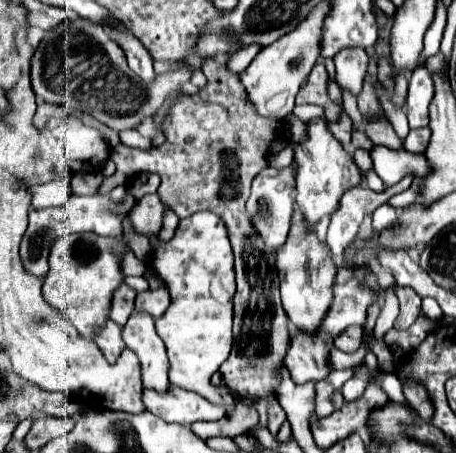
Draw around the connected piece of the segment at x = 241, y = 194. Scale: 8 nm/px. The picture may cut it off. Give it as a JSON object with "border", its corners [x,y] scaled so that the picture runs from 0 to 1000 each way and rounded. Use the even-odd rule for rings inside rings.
{"border":[[[471,128],[471,137],[450,137],[445,159],[454,168],[454,190],[436,199],[432,212],[423,216],[397,216],[371,247],[371,256],[357,269],[357,291],[362,291],[362,313],[349,327],[331,331],[296,331],[283,322],[261,318],[257,327],[243,331],[243,353],[257,366],[257,380],[239,393],[226,393],[217,424],[239,428],[257,406],[270,406],[283,389],[300,380],[340,380],[353,389],[353,411],[349,411],[349,433],[362,437],[362,446],[375,446],[379,468],[393,481],[410,481],[428,468],[471,468],[476,477],[489,481],[507,547],[515,556],[515,605],[520,605],[520,645],[511,658],[515,675],[515,706],[511,706],[511,773],[498,799],[485,804],[480,821],[489,826],[493,848],[533,883],[575,881],[586,861],[603,865],[612,834],[603,817],[616,808],[621,781],[629,773],[634,755],[634,702],[616,675],[616,653],[612,653],[612,614],[603,596],[603,556],[586,552],[577,543],[577,530],[559,517],[559,503],[537,468],[537,446],[546,437],[546,415],[555,393],[581,371],[581,340],[590,331],[594,309],[603,296],[621,296],[616,278],[594,278],[594,269],[577,269],[568,260],[533,199],[533,185],[524,181],[520,163],[507,163],[498,150],[498,128]]]}

